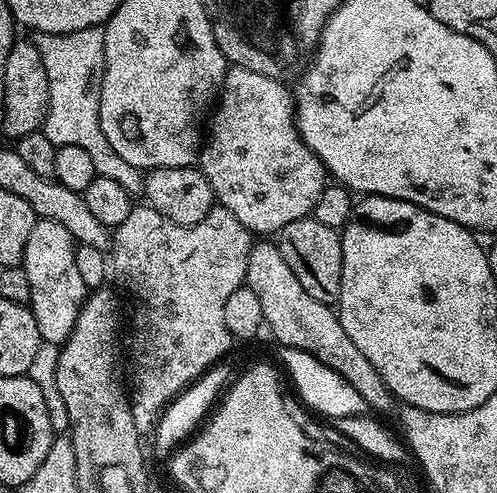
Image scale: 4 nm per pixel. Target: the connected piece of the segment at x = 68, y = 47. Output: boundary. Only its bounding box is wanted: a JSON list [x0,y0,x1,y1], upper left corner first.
[34,27,144,197]

